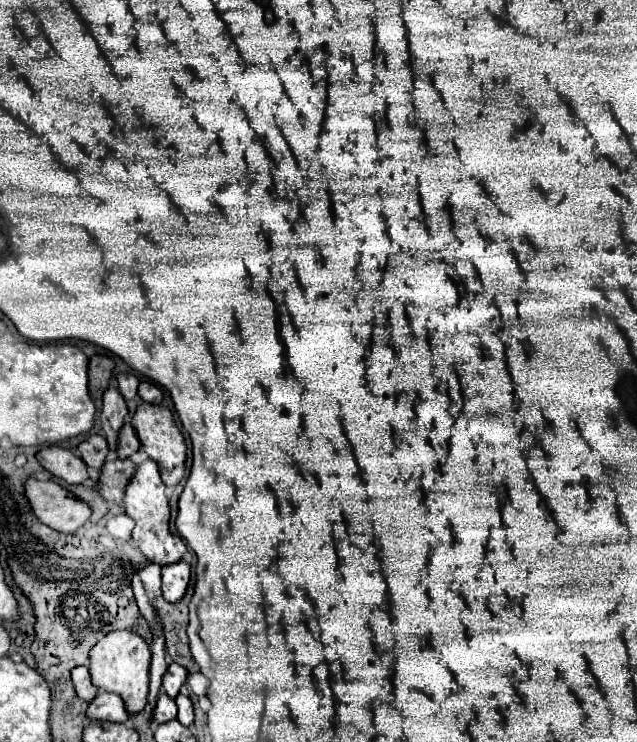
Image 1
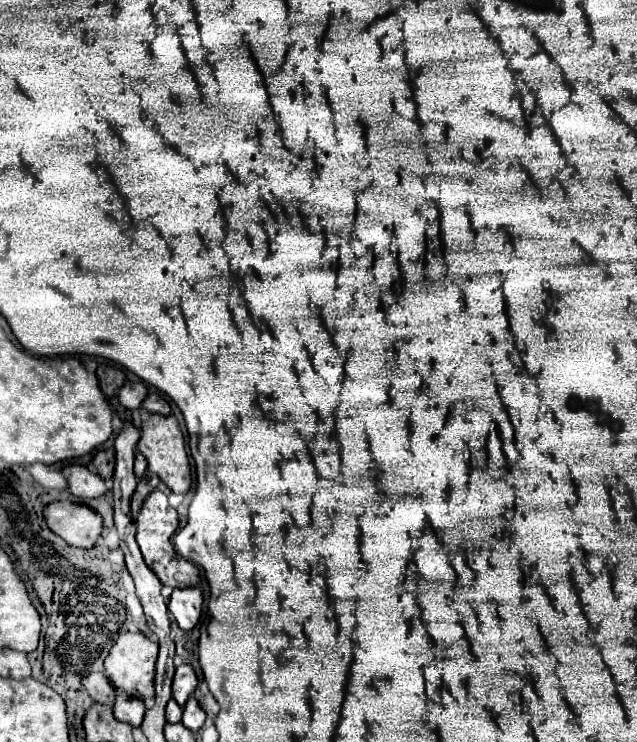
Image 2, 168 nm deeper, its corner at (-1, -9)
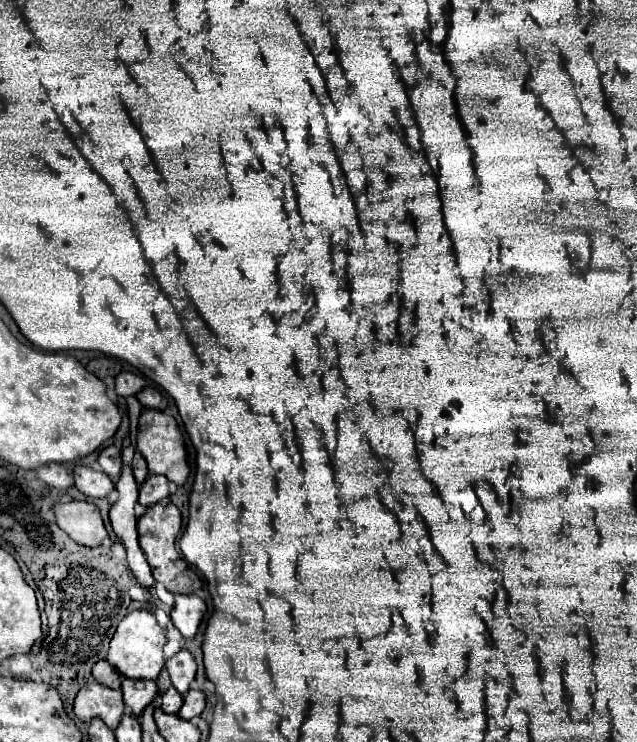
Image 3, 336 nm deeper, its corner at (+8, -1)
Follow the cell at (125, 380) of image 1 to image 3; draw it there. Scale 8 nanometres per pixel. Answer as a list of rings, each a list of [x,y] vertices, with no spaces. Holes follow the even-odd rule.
[[[123,371],[117,375],[117,385],[115,385],[115,393],[119,397],[129,397],[129,395],[137,395],[143,387],[147,385],[145,377],[133,371]]]

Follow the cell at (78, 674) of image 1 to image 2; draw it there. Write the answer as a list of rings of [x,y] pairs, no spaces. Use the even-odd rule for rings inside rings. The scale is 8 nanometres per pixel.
[[[90,673],[82,679],[84,683],[84,689],[88,691],[88,695],[96,701],[96,703],[102,703],[102,705],[112,705],[114,699],[116,699],[116,691],[112,691],[108,679],[104,677],[104,673]]]

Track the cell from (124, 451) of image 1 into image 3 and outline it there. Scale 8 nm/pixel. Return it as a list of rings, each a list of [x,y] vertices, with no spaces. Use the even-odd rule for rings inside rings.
[[[135,453],[135,459],[133,459],[133,475],[135,475],[137,485],[141,485],[147,479],[147,475],[149,475],[147,463],[145,463],[145,459],[143,459],[141,453]]]

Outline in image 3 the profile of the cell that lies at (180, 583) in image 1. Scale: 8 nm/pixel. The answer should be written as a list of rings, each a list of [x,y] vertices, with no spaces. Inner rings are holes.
[[[175,595],[175,609],[171,619],[185,639],[193,639],[199,633],[207,605],[197,595]]]

